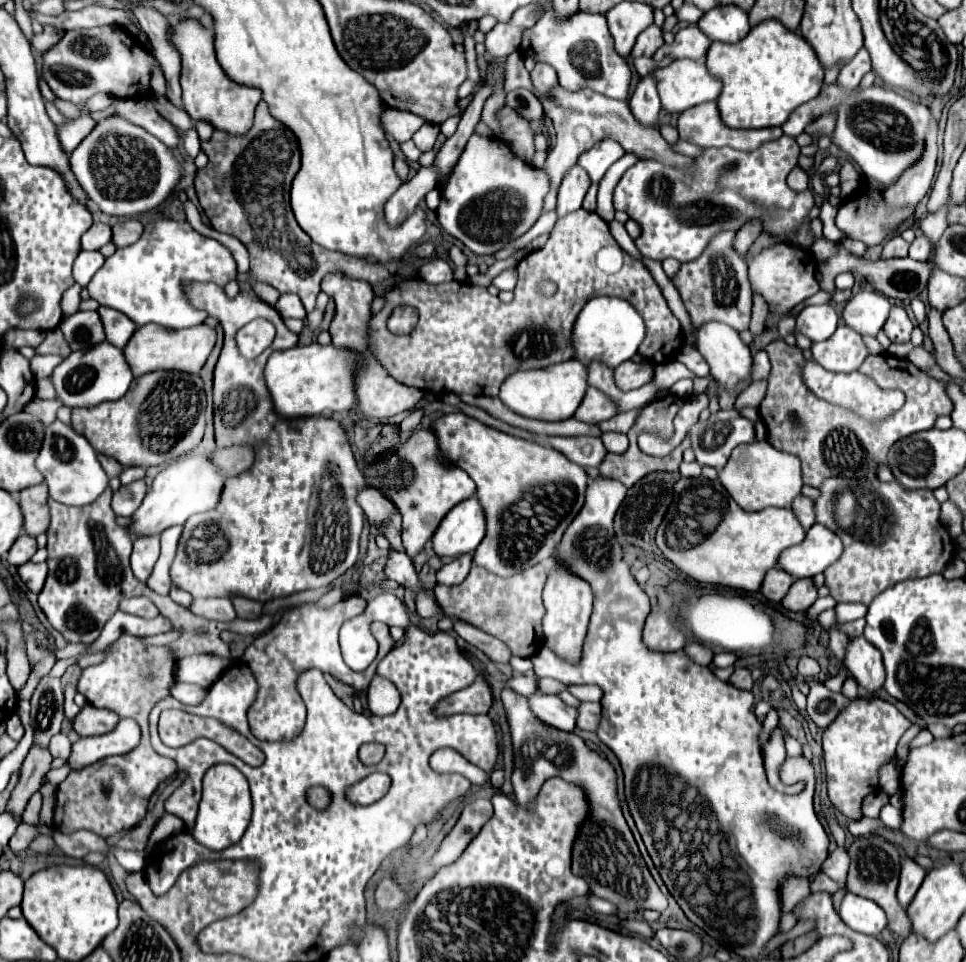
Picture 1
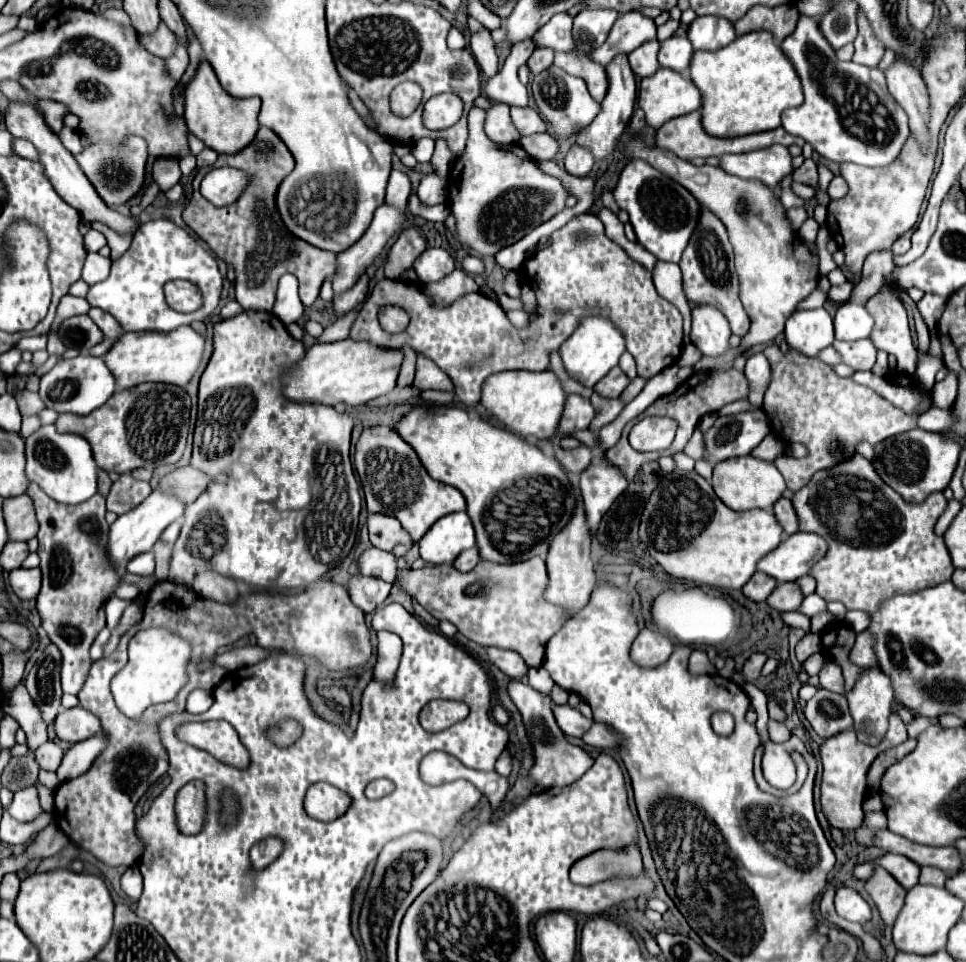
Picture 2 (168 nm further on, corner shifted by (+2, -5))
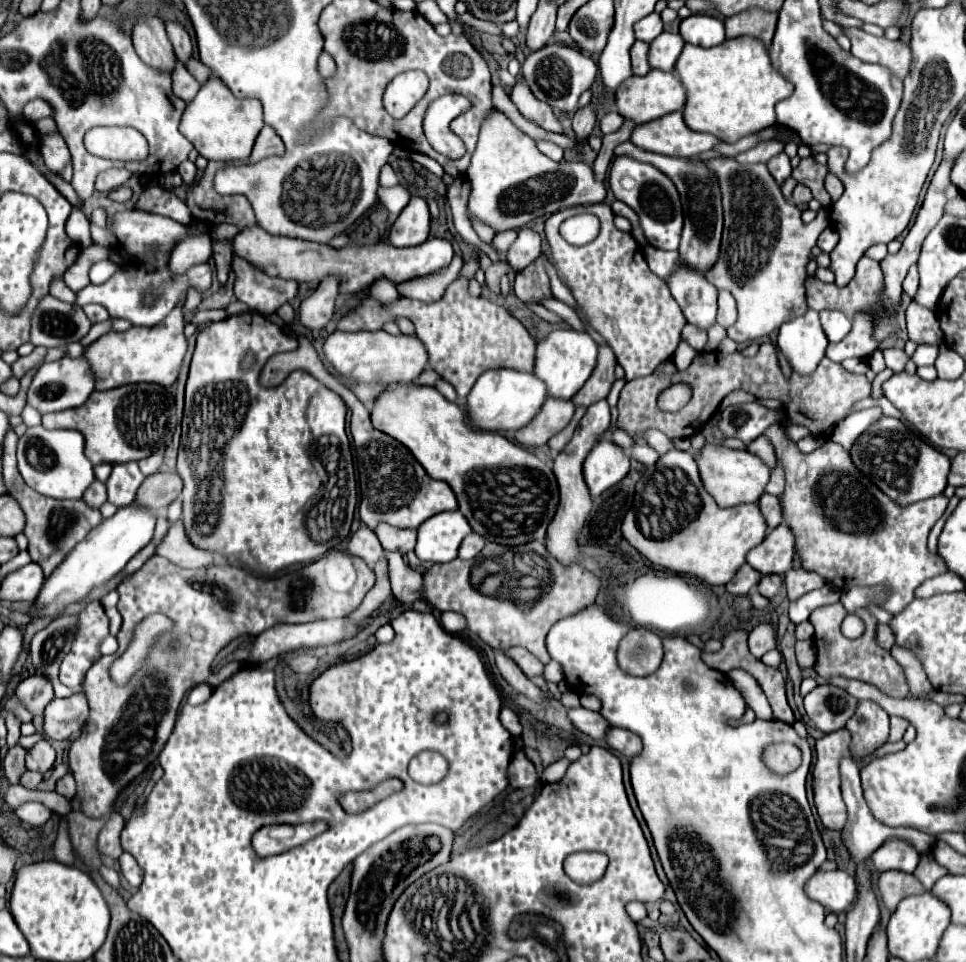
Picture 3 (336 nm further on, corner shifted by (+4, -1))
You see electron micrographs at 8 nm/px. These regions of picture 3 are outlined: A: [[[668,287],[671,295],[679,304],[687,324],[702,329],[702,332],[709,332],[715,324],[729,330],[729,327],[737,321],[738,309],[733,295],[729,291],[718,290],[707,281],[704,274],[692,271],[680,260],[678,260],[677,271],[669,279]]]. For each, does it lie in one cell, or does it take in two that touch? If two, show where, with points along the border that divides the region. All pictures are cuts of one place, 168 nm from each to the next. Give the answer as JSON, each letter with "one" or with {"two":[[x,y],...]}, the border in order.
{"A":{"two":[[718,290],[717,307],[717,323]]}}

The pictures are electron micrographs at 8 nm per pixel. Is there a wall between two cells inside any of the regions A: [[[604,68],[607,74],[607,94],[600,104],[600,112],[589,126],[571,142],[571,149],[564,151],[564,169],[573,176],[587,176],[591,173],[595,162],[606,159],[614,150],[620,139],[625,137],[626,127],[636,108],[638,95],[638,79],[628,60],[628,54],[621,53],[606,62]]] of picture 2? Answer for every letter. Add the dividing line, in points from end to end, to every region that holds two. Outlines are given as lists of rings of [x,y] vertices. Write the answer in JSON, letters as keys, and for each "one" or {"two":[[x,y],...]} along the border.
{"A":{"two":[[574,141],[586,146],[596,161]]}}

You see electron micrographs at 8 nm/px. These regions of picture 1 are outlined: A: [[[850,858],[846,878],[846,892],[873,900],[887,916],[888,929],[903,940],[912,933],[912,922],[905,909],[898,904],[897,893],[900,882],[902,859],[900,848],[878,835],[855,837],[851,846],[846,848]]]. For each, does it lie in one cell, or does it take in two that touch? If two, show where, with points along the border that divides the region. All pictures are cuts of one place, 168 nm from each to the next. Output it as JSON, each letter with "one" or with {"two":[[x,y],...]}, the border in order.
{"A":"one"}

